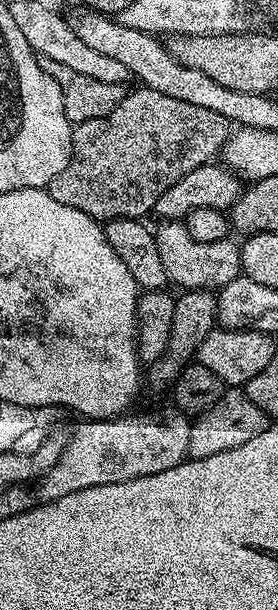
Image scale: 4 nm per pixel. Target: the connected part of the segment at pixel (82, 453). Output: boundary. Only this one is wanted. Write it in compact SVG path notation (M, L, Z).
M167 405L158 413L133 416L97 421L82 420L82 425L74 431L73 437L71 433L55 467L51 467L51 471L47 471L36 482L36 500L41 503L54 501L87 487L145 478L147 475L170 470L188 458L192 422L186 414Z

